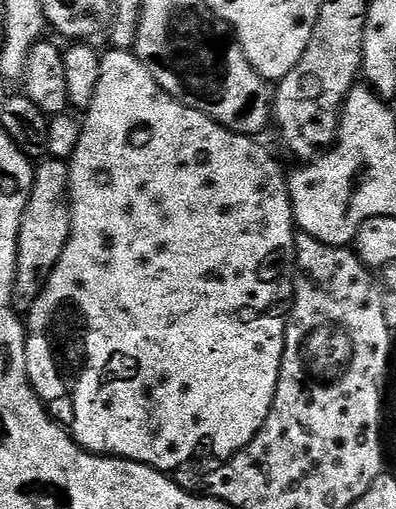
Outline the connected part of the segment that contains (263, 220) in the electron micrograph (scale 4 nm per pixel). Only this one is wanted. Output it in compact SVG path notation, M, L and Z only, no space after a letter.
M107 49L102 52L100 61L100 81L97 85L96 93L93 95L91 107L85 111L82 120L83 132L81 141L77 149L72 153L69 160L71 169L71 189L69 198L71 200L71 236L65 245L65 253L57 261L53 273L47 279L45 289L41 293L39 302L31 306L29 314L26 316L25 323L32 332L41 329L43 324L43 308L50 299L75 299L83 303L83 308L87 310L87 316L91 319L91 367L81 385L81 393L74 400L73 410L79 419L78 425L73 429L73 438L79 446L90 451L92 455L105 455L108 457L118 457L120 459L132 459L135 463L144 463L147 467L154 467L156 471L164 473L175 473L182 463L187 463L199 451L199 446L208 439L211 442L211 451L216 455L216 460L226 461L253 441L253 437L265 425L265 421L271 412L271 406L275 400L275 390L279 380L279 370L283 364L283 343L287 340L287 320L289 315L289 296L293 291L293 268L295 267L295 237L297 228L295 225L295 215L291 211L291 195L287 192L288 176L283 175L279 168L279 163L250 135L238 135L236 131L231 131L228 127L222 127L217 121L213 121L205 113L201 113L192 107L186 107L180 99L175 99L166 91L162 85L149 73L149 69L131 51L116 51Z

